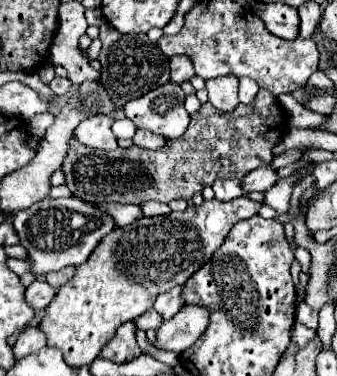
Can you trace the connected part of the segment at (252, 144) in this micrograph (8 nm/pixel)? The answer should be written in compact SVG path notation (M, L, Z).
M260 90L252 104L238 104L232 114L212 108L208 102L202 104L202 108L190 118L184 136L168 140L160 150L132 146L128 150L116 148L112 152L100 152L84 148L84 144L72 138L62 172L72 194L88 202L144 204L156 200L168 204L178 198L190 202L196 194L202 194L202 188L210 186L212 180L242 180L254 168L268 166L272 162L272 148L284 132L284 108L270 92Z

